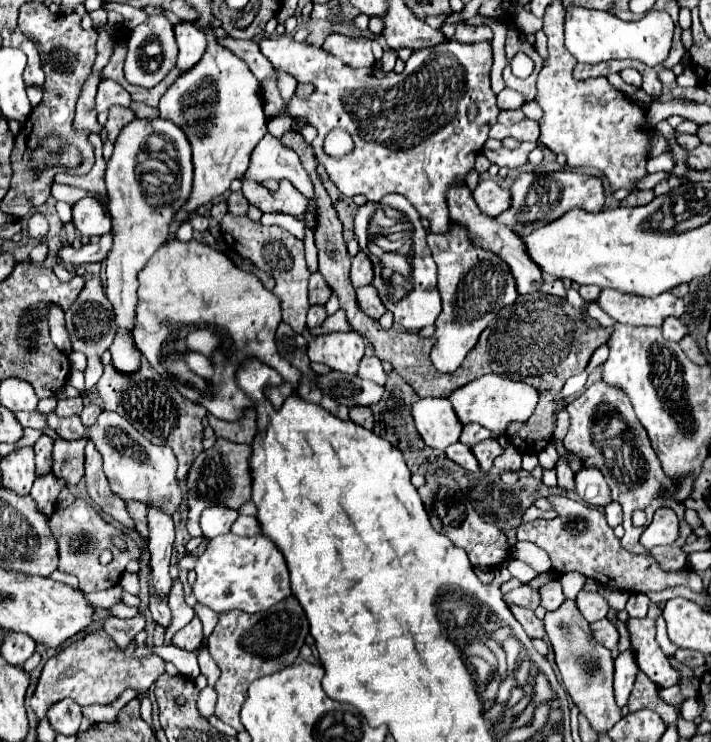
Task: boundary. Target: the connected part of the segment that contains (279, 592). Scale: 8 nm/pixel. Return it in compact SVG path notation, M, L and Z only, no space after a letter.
M223 534L207 542L205 552L199 556L195 566L197 578L193 584L195 598L215 612L243 610L243 612L263 612L283 598L291 596L289 572L283 554L277 546L261 536L235 536Z

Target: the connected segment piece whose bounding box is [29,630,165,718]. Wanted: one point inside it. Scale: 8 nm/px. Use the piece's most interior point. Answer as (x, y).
(93, 670)

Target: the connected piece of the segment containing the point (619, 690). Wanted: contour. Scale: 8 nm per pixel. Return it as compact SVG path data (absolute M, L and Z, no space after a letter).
M631 648L615 658L615 682L613 682L613 688L615 688L617 706L627 704L627 700L631 696L631 690L633 690L633 684L635 684L635 674L637 672L639 672L639 668L635 666L635 660L631 658Z

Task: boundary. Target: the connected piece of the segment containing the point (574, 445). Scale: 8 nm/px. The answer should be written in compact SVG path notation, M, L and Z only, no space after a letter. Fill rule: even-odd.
M597 380L585 390L585 394L581 394L573 402L569 402L565 406L565 410L569 414L569 430L563 440L565 448L569 452L573 452L575 456L585 458L589 464L601 468L605 482L611 488L613 500L619 502L625 512L625 520L623 520L625 536L621 538L621 546L631 554L653 556L663 570L685 570L689 564L687 564L687 552L683 552L683 544L693 530L685 522L685 516L683 516L685 506L679 504L671 496L675 492L675 486L671 484L671 478L667 478L663 474L659 460L657 460L655 452L651 450L647 432L643 430L641 422L635 418L635 412L633 412L633 406L631 406L627 394L623 394L623 390L617 386L609 386L607 382ZM659 506L671 506L675 510L675 514L681 518L681 534L671 546L655 546L651 550L645 550L639 544L639 536L645 530L645 526L641 526L641 528L633 526L631 514L635 510L643 510L647 514L647 524L649 524L653 518L653 512Z

